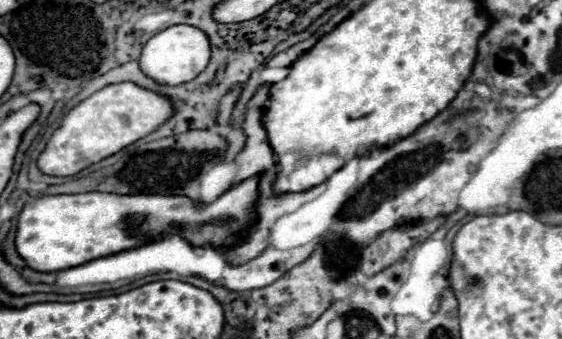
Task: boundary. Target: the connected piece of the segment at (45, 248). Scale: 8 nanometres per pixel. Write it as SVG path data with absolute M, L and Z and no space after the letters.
M250 177L226 193L222 193L216 201L196 207L188 197L166 197L166 195L128 195L120 197L114 193L78 193L78 195L42 195L32 203L26 203L18 215L16 229L16 251L28 263L30 269L36 271L62 271L70 267L78 267L98 257L106 257L112 253L120 253L124 249L134 249L136 245L146 245L160 237L160 233L180 233L192 245L232 245L244 235L246 227L256 219L254 203L258 199L258 177Z

